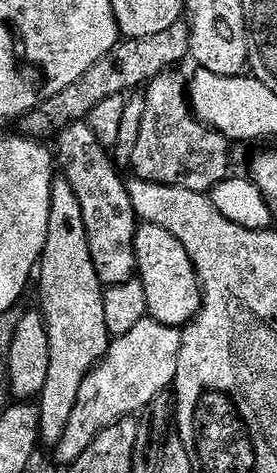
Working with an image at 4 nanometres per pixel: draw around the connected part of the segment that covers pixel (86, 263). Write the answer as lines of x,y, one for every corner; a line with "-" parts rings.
55,177
50,187
50,215
48,216
48,240
44,244
44,252
40,269
36,274
36,286
42,289
42,307
40,313
48,328
48,380
44,380
44,388
36,399
40,416
39,439
48,446
57,445
68,417
76,408
76,396
80,396
80,384
106,355
112,341
108,332
108,324
104,324
104,287
96,276
96,268
92,264
92,252
88,252
88,236
84,232
84,214
80,212
80,202
74,192
74,185
69,177

